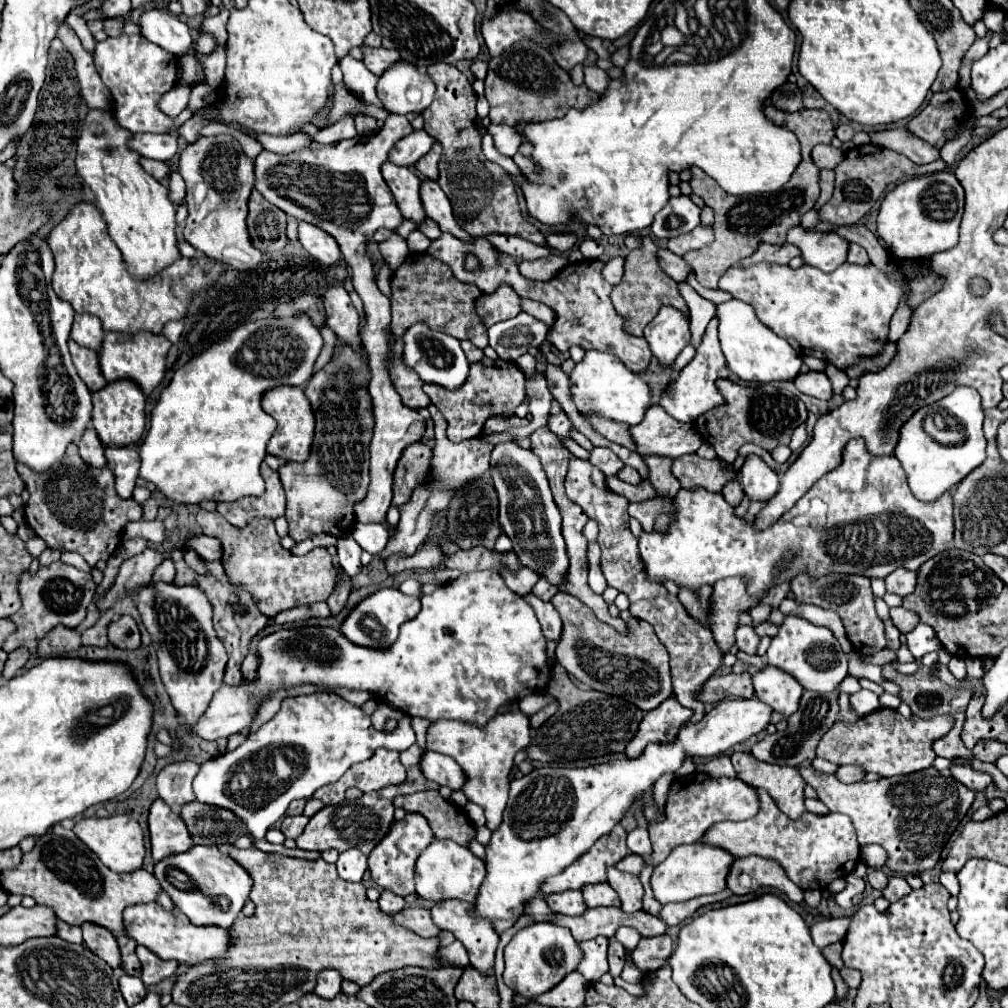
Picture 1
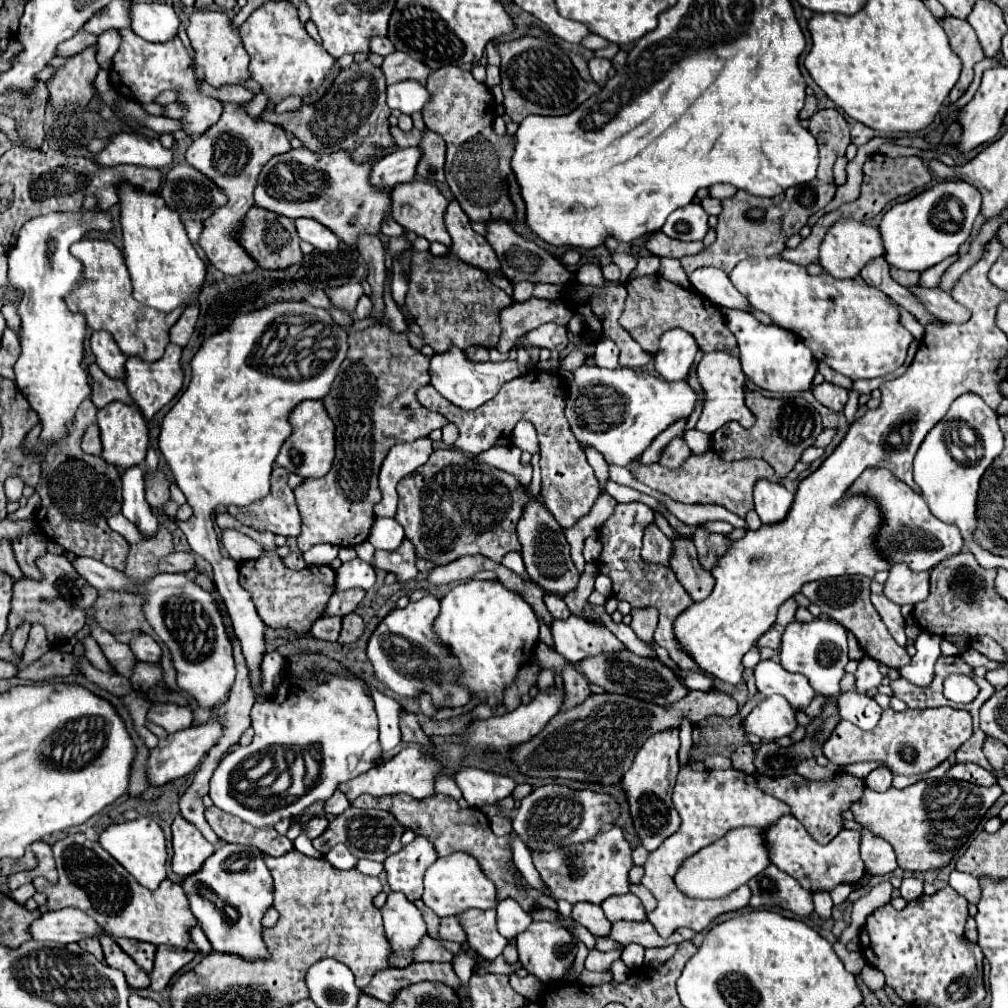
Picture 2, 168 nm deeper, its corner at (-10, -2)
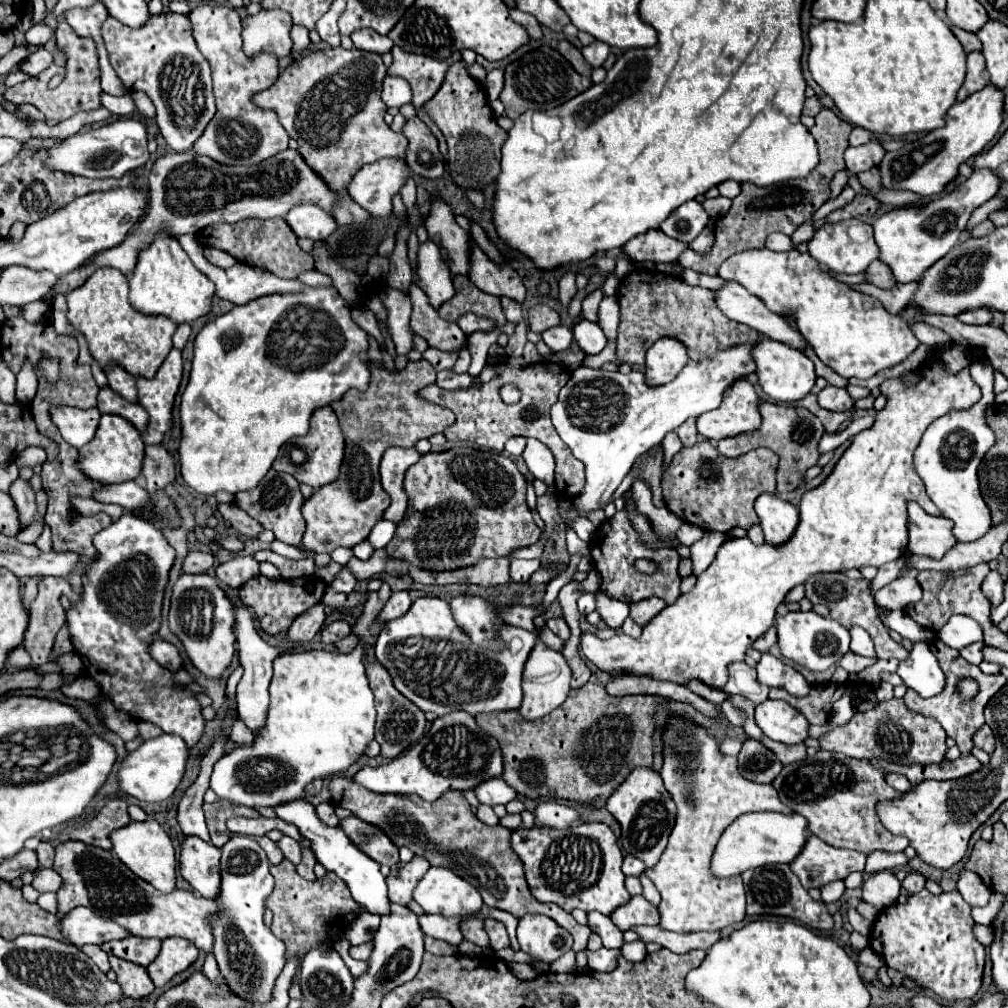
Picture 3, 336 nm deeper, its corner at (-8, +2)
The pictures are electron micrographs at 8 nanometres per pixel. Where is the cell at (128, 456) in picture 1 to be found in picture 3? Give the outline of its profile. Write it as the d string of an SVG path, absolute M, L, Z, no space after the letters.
M125 511L115 523L111 523L111 527L97 533L93 537L93 545L99 551L99 557L85 571L83 601L67 611L71 641L85 663L87 675L99 683L101 693L111 697L117 709L125 711L133 719L151 721L159 725L165 733L181 735L185 743L193 747L199 741L205 727L205 719L201 717L201 707L193 699L193 693L177 689L171 673L165 667L157 665L157 661L153 661L147 653L147 645L159 629L163 589L175 559L175 551L163 537L163 533L155 529L155 525L129 511Z

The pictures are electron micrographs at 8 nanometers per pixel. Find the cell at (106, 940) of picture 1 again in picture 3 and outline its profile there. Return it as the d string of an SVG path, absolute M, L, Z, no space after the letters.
M109 955L109 963L111 963L111 969L117 973L117 981L121 981L123 993L127 997L139 999L139 997L149 995L155 989L145 967L141 967L137 963L129 963L115 955Z

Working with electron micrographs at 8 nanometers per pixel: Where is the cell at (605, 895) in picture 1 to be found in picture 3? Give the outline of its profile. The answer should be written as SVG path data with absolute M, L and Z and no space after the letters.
M643 895L631 897L625 905L617 907L609 917L621 931L631 929L633 925L657 925L659 923L657 907L649 905L649 901L645 901Z

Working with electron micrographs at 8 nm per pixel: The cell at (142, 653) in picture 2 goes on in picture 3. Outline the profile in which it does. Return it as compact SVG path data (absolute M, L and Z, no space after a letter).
M155 639L151 645L149 645L149 655L159 663L163 665L165 669L169 671L175 671L175 669L181 669L181 657L177 653L177 649L163 641L163 639Z

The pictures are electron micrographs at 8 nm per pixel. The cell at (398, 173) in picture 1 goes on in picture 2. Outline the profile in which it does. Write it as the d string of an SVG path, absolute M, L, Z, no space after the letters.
M413 181L413 183L405 183L405 185L397 185L395 191L391 193L391 217L409 233L415 233L419 237L425 237L427 241L439 241L443 245L451 245L451 235L445 227L445 209L447 209L449 201L439 193L439 189L431 183L421 183L421 181Z

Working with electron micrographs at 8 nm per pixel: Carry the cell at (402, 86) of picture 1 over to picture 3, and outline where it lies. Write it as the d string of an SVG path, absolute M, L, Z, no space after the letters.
M385 77L383 81L383 91L381 91L381 99L387 107L401 107L411 103L413 93L409 83L405 83L401 77Z

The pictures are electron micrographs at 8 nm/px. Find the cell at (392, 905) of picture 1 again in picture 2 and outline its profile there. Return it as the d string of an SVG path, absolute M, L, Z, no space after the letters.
M389 893L381 913L385 937L391 943L391 955L387 963L393 969L405 969L413 963L415 947L423 935L427 935L423 915L403 893Z

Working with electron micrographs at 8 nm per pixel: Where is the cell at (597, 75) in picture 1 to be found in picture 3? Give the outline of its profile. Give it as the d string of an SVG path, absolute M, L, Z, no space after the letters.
M595 41L595 43L587 45L587 47L583 47L583 57L585 57L585 61L587 61L593 69L595 69L595 67L601 67L601 65L605 63L607 55L609 55L609 45L607 45L607 43Z

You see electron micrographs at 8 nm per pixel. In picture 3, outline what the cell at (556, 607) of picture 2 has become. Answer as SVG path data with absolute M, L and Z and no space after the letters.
M563 617L547 619L547 627L549 627L553 633L557 633L563 641L567 641L567 639L569 639L569 625L565 623L565 619L563 619Z

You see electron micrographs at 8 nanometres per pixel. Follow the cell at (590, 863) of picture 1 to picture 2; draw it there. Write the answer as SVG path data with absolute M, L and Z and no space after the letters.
M617 825L603 829L603 833L597 833L583 845L571 845L571 849L553 849L551 853L533 853L533 861L535 869L543 877L543 885L547 885L555 901L565 899L571 905L581 901L601 905L601 901L611 895L629 893L627 875L633 867L631 847Z

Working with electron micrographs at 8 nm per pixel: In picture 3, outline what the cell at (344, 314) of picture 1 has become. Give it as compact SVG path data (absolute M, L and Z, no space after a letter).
M183 235L179 237L179 243L181 247L185 249L185 253L189 255L189 259L193 261L193 265L203 271L213 283L215 283L215 293L221 297L221 299L227 299L235 305L245 305L257 297L263 297L263 295L273 295L273 293L299 293L303 289L303 283L299 279L279 279L275 277L273 273L269 271L263 271L263 269L257 269L257 267L251 267L251 265L245 265L245 263L237 263L229 269L221 269L213 263L209 263L205 257L203 257L203 247L201 243L195 239L195 235Z

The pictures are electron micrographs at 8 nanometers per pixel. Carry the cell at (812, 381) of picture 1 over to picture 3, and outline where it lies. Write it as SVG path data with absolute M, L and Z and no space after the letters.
M827 385L825 389L821 389L817 399L819 399L819 405L829 411L847 411L853 407L853 399L849 397L849 393L833 385Z

